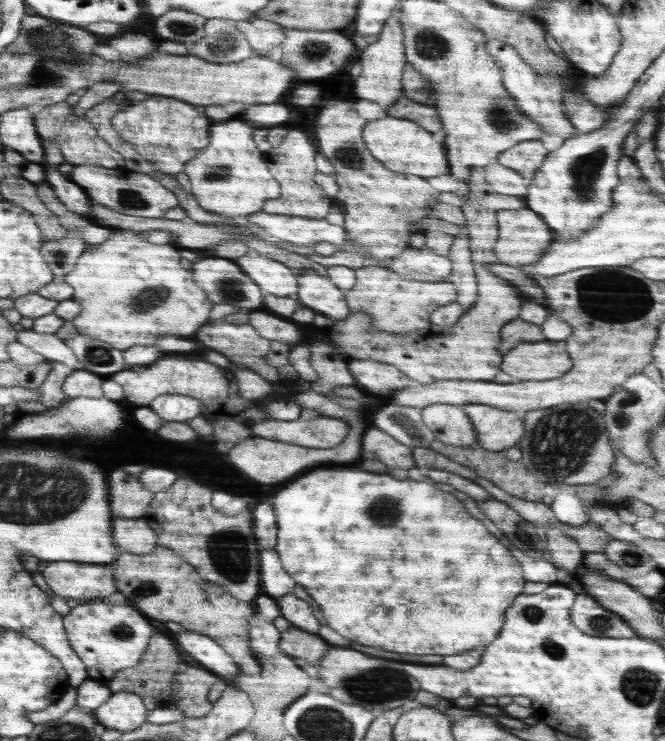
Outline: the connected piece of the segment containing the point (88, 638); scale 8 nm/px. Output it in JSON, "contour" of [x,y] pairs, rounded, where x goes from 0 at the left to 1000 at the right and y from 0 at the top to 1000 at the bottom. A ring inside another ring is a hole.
{"contour":[[[120,814],[96,830],[96,842],[108,877],[128,896],[131,915],[161,927],[177,906],[211,893],[230,857],[221,833],[195,815]]]}

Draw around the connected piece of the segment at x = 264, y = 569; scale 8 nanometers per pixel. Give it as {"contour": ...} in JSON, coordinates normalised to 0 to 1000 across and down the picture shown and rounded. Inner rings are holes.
{"contour":[[[414,740],[391,742],[389,756],[394,800],[415,808],[436,800],[445,785],[427,769]]]}

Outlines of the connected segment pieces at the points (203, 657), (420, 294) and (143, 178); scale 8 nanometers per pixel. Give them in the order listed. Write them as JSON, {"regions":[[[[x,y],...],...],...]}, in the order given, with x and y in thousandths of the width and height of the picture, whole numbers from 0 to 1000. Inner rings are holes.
{"regions":[[[[274,852],[259,856],[268,874],[277,877],[308,899],[308,903],[325,910],[329,915],[350,918],[359,910],[353,891],[316,860],[292,852]]],[[[553,359],[535,364],[535,386],[520,394],[522,413],[529,421],[547,418],[559,429],[567,445],[589,448],[595,453],[611,453],[614,448],[632,448],[647,440],[647,425],[660,414],[677,410],[686,404],[683,386],[671,381],[623,381],[583,362]]],[[[137,221],[114,223],[105,235],[105,243],[120,248],[135,270],[143,274],[156,275],[162,281],[171,281],[180,287],[195,291],[214,291],[214,294],[241,294],[250,289],[250,283],[268,278],[260,259],[256,259],[247,250],[238,248],[227,238],[205,231],[195,232],[189,224],[174,227],[156,227]]]]}

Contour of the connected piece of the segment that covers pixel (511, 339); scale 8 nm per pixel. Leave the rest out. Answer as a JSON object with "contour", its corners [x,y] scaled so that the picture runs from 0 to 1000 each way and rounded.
{"contour":[[[782,428],[762,435],[753,443],[752,453],[755,456],[749,475],[756,479],[779,464],[820,460],[812,439],[791,435]]]}

